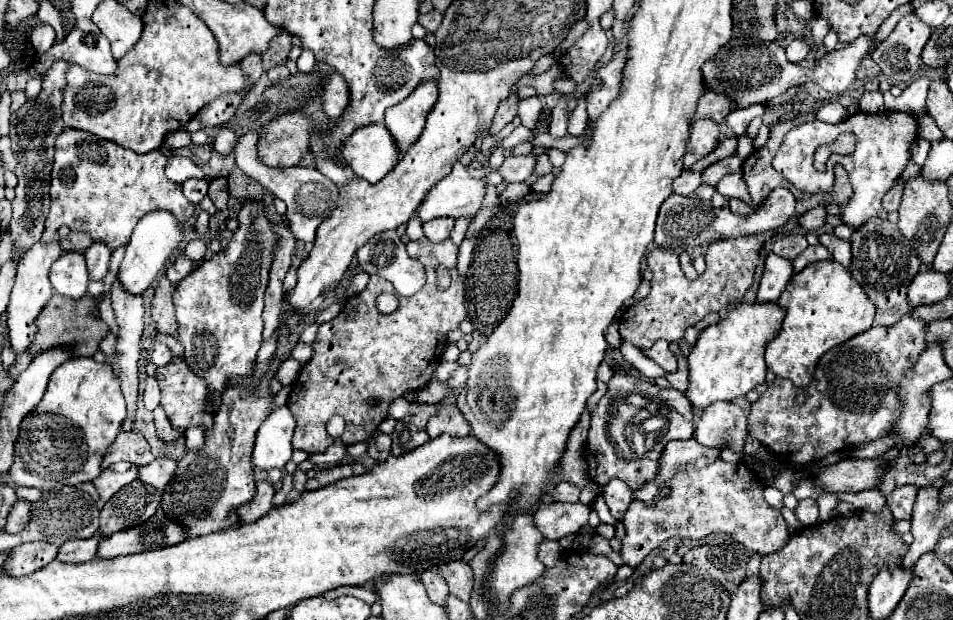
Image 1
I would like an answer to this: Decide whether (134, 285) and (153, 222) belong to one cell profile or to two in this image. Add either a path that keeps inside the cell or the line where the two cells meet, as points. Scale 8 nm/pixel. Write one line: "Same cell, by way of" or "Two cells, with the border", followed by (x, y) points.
Same cell, by way of (137, 286), (153, 251)

